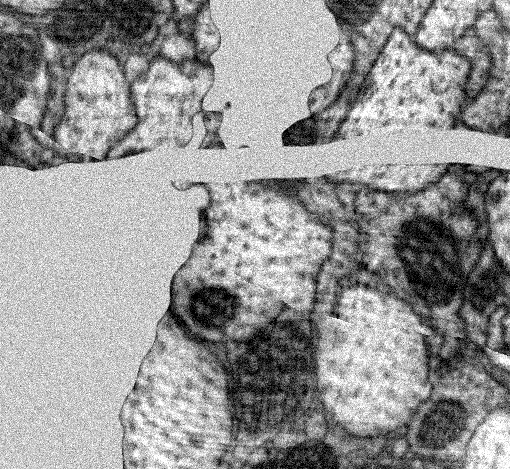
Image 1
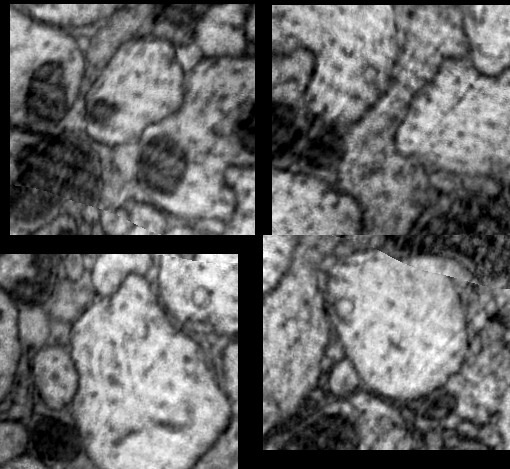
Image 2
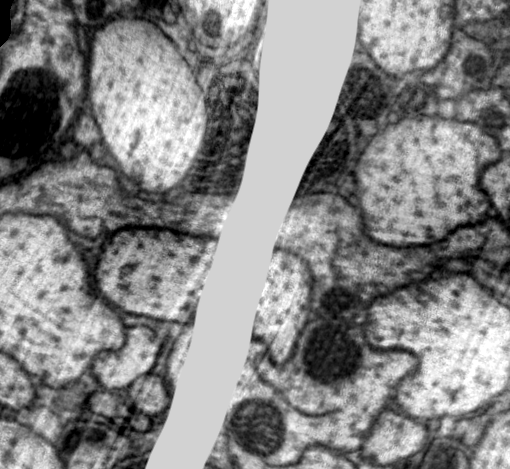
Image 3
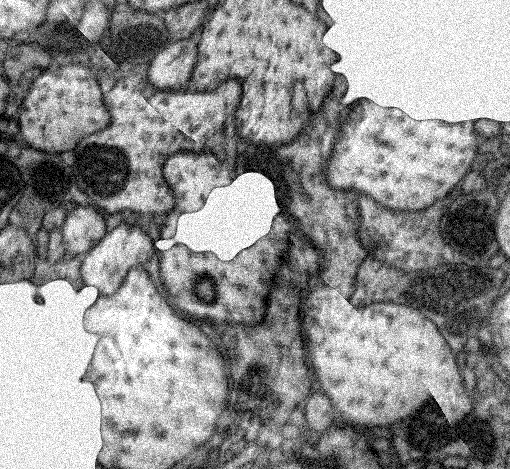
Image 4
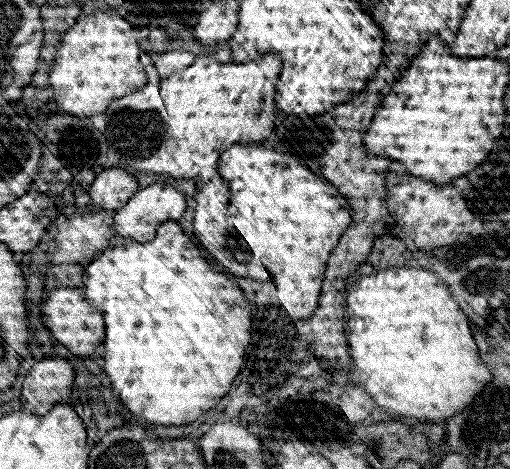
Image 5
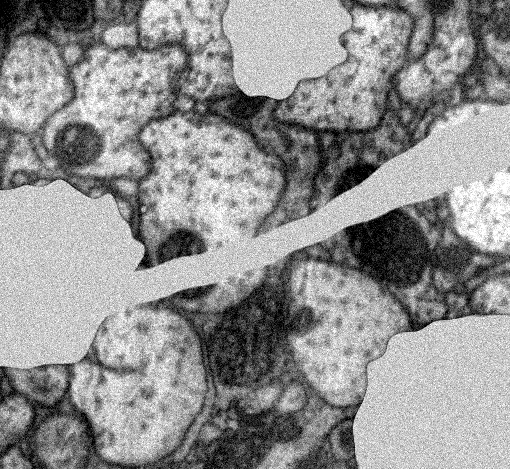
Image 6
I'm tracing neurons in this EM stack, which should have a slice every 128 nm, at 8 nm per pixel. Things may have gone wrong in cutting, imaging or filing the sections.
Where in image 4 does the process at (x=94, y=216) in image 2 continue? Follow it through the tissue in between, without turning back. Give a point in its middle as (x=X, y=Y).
(x=53, y=220)

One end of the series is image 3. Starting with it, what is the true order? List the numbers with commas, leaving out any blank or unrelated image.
3, 2, 4, 5, 1, 6

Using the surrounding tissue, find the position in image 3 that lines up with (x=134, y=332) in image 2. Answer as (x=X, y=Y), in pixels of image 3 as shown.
(x=73, y=320)

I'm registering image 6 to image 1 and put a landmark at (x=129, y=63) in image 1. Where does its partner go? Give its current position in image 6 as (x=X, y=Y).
(x=67, y=47)

